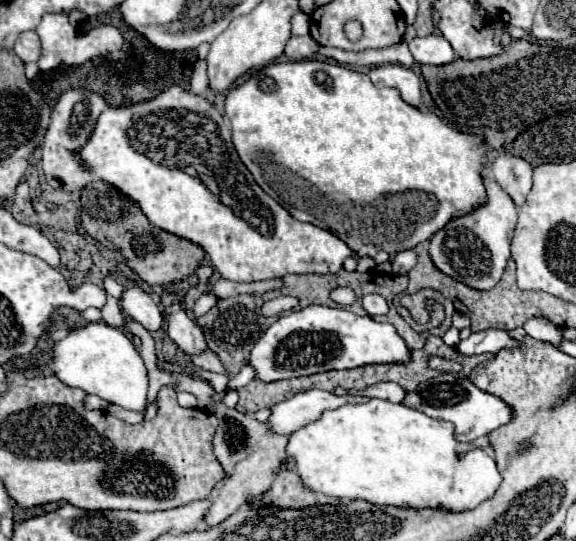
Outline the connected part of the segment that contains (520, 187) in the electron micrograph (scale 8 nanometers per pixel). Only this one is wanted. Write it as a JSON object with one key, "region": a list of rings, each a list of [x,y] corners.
{"region":[[[502,153],[492,163],[492,177],[496,183],[512,197],[516,207],[522,207],[526,201],[526,195],[532,189],[532,167],[520,157],[512,157],[508,153]]]}

